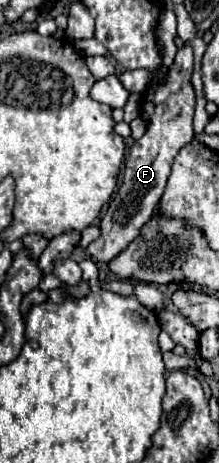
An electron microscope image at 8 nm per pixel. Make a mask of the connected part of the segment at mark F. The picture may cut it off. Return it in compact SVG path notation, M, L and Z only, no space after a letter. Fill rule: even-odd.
M185 43L179 49L163 83L149 87L149 91L143 95L141 117L147 123L147 133L139 141L135 141L135 145L131 147L129 157L125 161L123 183L99 223L101 235L85 249L85 257L93 259L97 263L99 261L109 263L133 239L139 237L139 229L143 227L143 223L149 221L151 213L159 205L159 199L163 197L175 155L195 135L193 125L191 125L193 111L195 111L195 91L191 85L191 73L193 73L193 49L189 43Z

